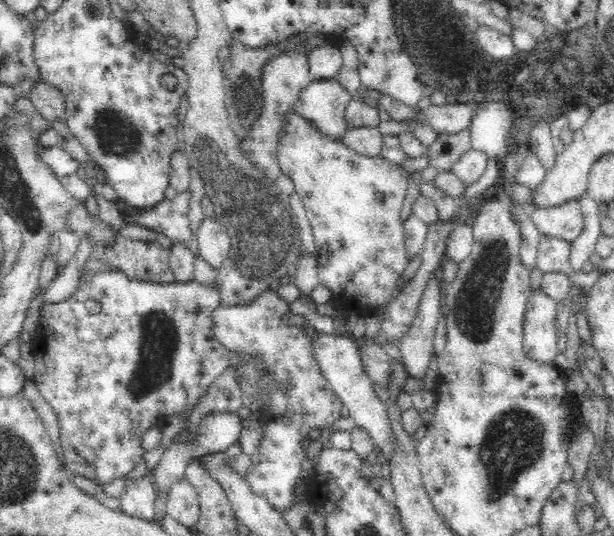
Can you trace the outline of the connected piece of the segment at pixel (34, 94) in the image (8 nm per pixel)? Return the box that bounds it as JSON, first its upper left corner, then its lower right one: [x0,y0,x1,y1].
[27,81,66,123]

